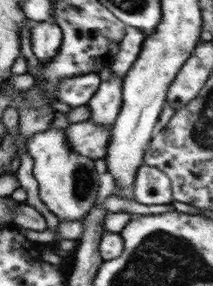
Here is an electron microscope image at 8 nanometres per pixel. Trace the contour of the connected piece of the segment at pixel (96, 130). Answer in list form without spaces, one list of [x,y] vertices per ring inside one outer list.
[[[85,120],[65,128],[65,135],[68,136],[70,146],[83,156],[88,156],[89,159],[108,157],[111,127]]]

